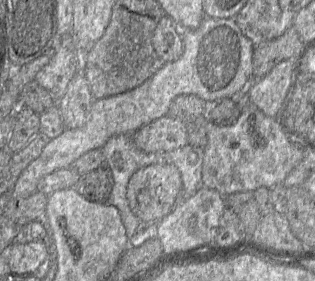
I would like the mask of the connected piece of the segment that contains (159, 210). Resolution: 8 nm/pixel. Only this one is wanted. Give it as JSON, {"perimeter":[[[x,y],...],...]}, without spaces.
{"perimeter":[[[170,163],[151,164],[137,170],[127,186],[132,212],[142,221],[158,223],[178,202],[181,174]]]}

